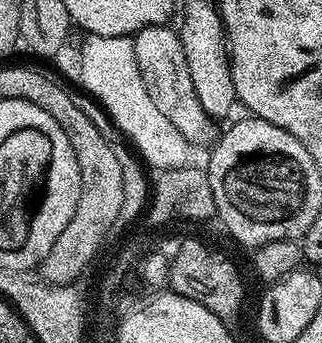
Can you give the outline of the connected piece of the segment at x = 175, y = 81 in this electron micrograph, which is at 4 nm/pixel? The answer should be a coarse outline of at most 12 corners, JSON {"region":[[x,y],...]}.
{"region":[[166,25],[135,34],[150,99],[191,146],[215,122],[202,110],[179,34]]}

